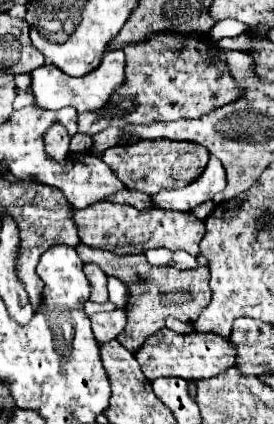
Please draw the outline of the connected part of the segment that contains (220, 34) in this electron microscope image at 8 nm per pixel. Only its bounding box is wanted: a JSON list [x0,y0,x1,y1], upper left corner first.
[207,19,249,42]

